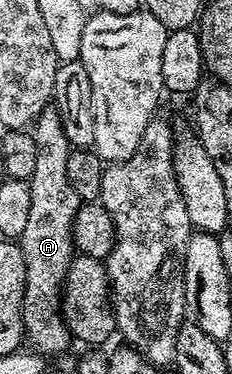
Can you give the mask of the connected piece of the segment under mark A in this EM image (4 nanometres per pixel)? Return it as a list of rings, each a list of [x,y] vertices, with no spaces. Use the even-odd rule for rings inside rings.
[[[47,106],[41,111],[31,134],[36,143],[36,157],[35,167],[29,179],[30,216],[26,228],[17,240],[23,253],[25,269],[21,320],[24,323],[24,338],[30,348],[38,354],[50,357],[49,355],[63,352],[73,341],[60,312],[61,292],[64,290],[66,273],[69,272],[75,258],[73,227],[76,213],[83,201],[67,178],[67,158],[73,148],[63,131],[55,106]]]

